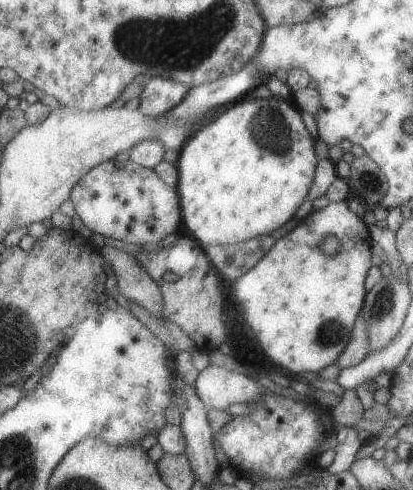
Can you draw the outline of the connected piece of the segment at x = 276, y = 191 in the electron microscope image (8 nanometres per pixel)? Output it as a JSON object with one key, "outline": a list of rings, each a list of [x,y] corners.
{"outline":[[[246,97],[239,98],[226,111],[220,113],[214,121],[204,125],[190,135],[181,147],[175,169],[177,170],[177,183],[175,191],[178,197],[181,223],[184,229],[188,231],[190,237],[194,237],[196,243],[200,246],[209,244],[229,245],[238,244],[245,240],[254,239],[259,236],[269,235],[272,231],[279,229],[284,223],[294,215],[300,204],[307,199],[307,192],[313,181],[313,174],[319,159],[315,155],[314,145],[316,140],[310,137],[304,123],[301,119],[301,111],[296,107],[292,100],[280,100],[279,98],[270,97],[267,99],[254,99]]]}

